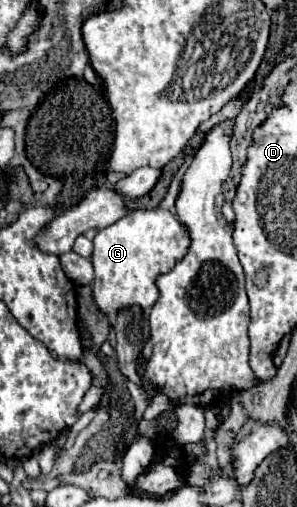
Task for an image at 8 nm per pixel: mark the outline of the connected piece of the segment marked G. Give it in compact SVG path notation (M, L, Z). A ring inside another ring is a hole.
M161 208L133 210L115 224L99 230L93 238L91 254L91 262L95 268L93 300L99 312L103 312L105 316L115 316L123 308L151 308L159 296L155 278L161 272L171 270L173 264L187 254L187 248L187 230L181 226L181 222L177 222L177 216Z

